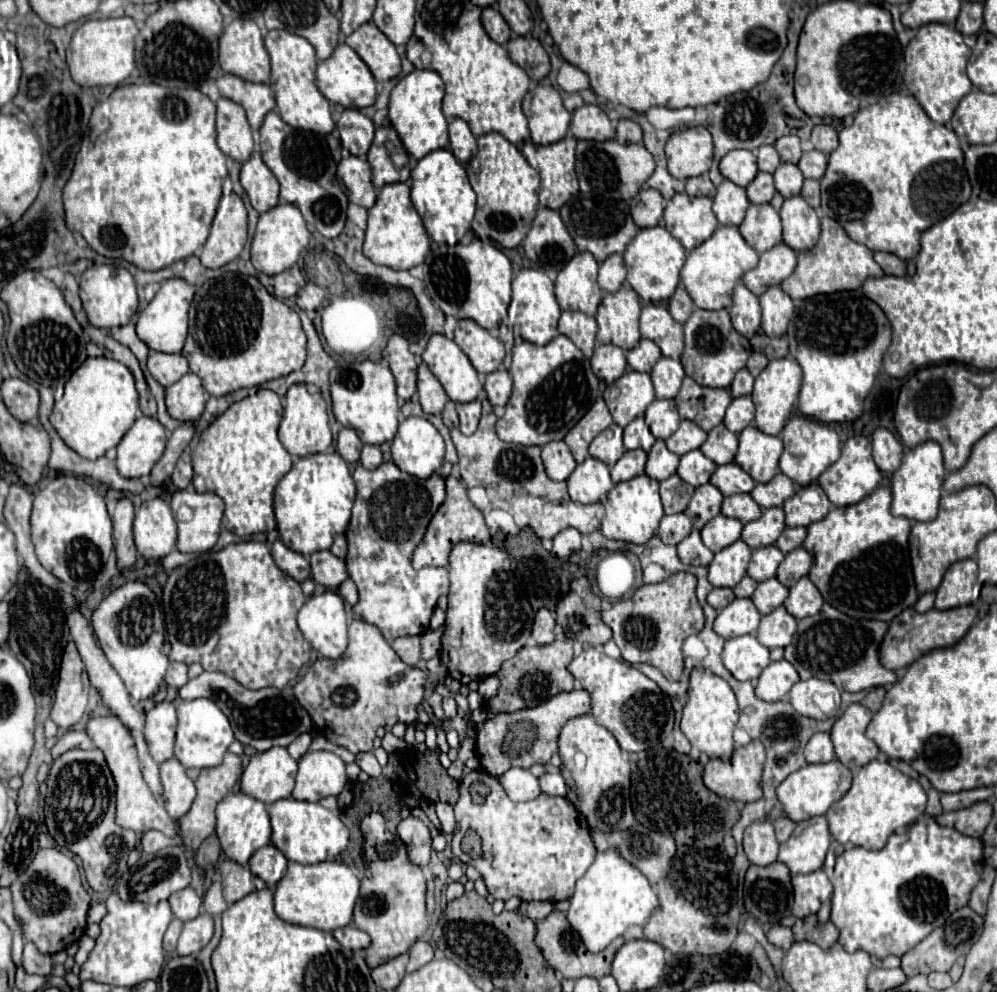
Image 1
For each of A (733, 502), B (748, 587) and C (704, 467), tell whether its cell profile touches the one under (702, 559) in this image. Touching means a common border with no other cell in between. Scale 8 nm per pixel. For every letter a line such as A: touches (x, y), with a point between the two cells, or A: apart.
A: apart
B: apart
C: apart

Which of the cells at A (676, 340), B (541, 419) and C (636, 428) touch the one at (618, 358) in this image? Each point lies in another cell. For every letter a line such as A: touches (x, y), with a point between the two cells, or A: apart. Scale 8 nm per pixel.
A: apart
B: touches (594, 373)
C: apart

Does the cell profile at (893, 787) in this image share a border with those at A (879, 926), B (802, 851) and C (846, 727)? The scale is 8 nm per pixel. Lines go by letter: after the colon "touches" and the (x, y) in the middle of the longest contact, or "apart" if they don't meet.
A: touches (888, 839)
B: touches (828, 827)
C: touches (867, 763)

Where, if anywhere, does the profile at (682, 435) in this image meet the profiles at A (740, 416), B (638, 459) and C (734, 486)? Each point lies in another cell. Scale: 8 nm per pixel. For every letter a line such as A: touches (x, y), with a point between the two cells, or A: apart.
A: apart
B: apart
C: apart

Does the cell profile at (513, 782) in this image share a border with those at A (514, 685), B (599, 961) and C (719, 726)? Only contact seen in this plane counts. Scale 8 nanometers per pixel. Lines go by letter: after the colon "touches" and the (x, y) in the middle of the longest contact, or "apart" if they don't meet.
A: apart
B: apart
C: apart

